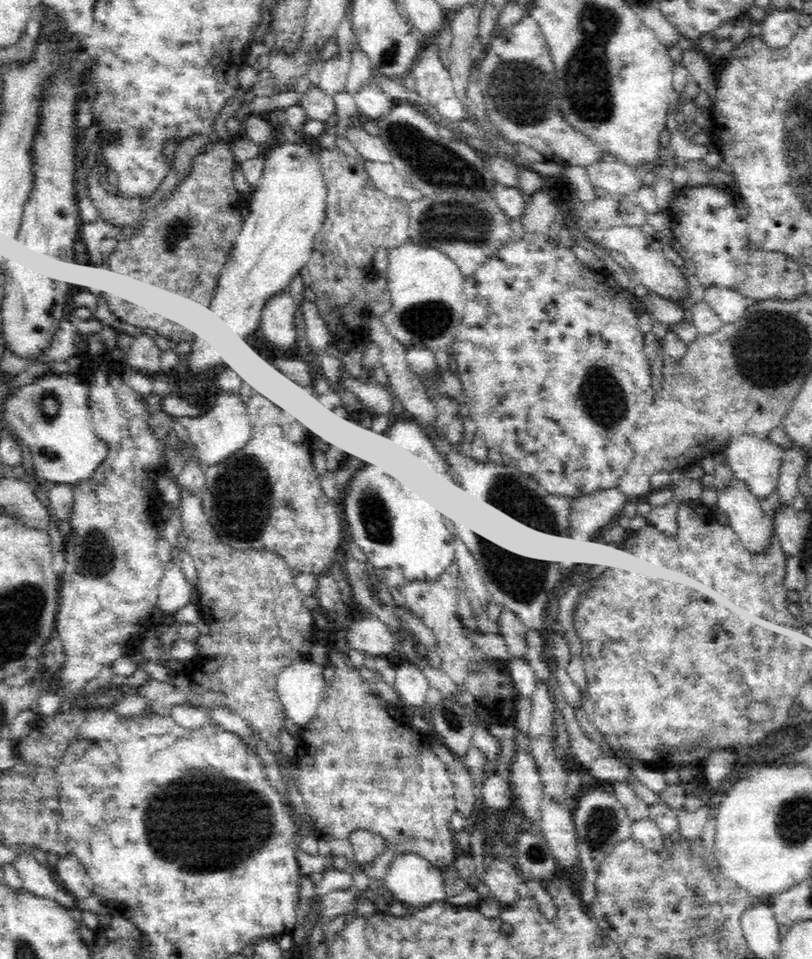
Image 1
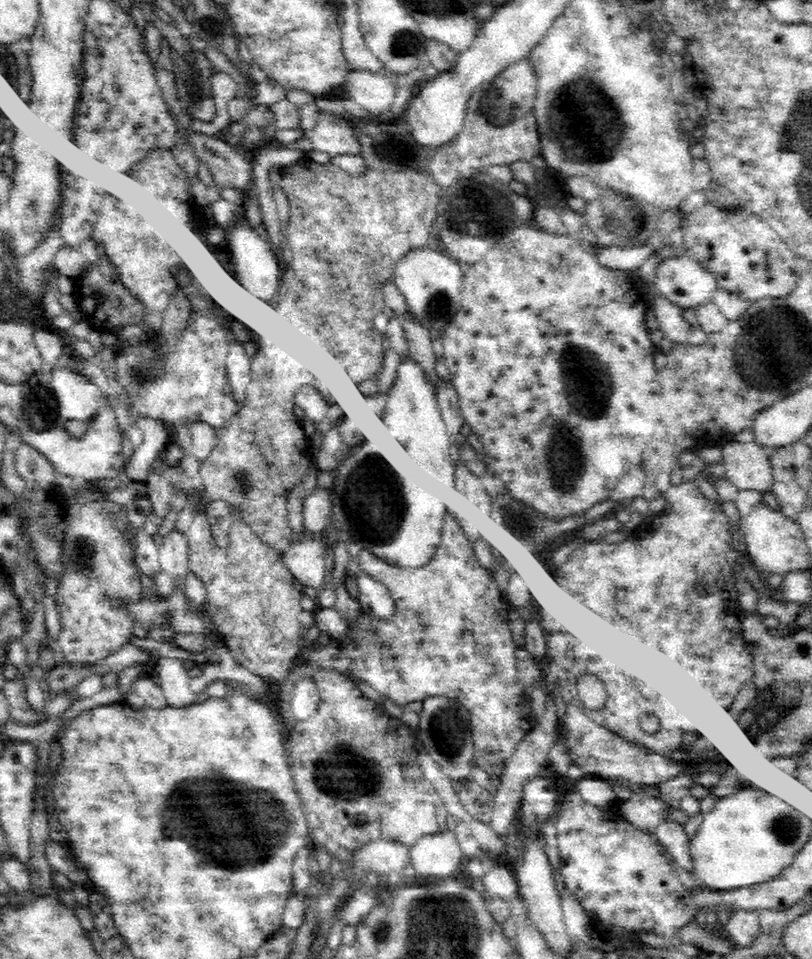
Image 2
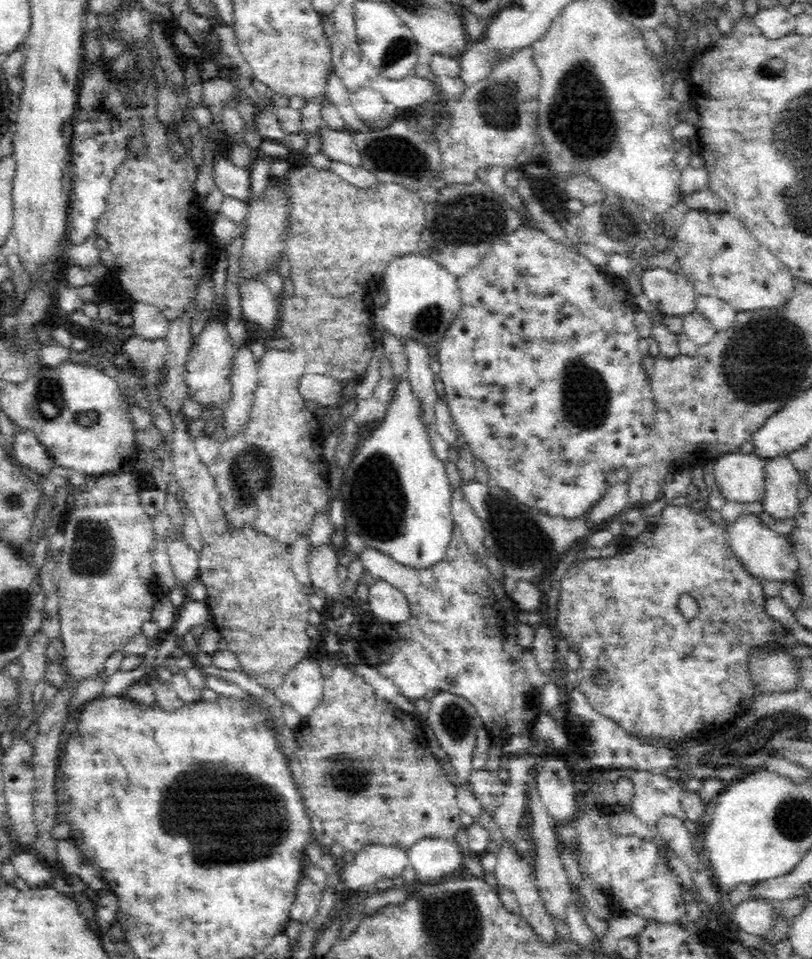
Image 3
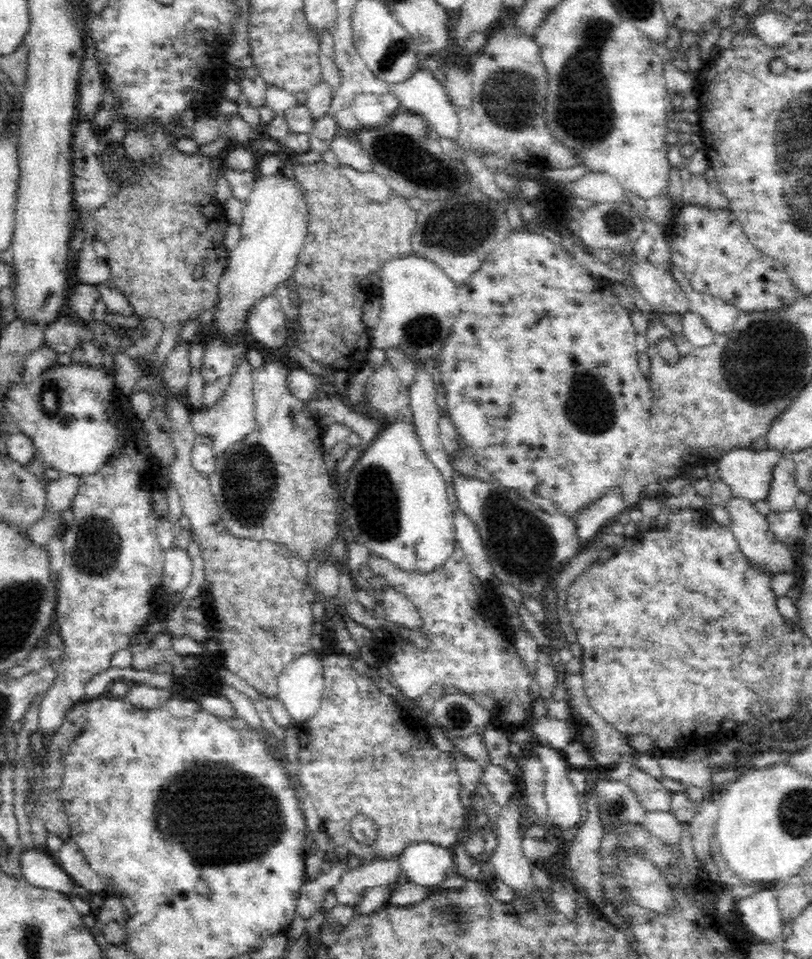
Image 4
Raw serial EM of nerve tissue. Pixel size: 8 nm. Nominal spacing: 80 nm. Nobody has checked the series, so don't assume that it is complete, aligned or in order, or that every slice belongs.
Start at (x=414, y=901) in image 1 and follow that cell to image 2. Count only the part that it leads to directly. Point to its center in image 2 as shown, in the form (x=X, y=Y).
(x=440, y=857)

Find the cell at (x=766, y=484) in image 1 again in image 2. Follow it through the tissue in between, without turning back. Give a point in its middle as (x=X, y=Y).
(x=749, y=464)

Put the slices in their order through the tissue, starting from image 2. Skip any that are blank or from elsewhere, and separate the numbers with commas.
2, 3, 4, 1

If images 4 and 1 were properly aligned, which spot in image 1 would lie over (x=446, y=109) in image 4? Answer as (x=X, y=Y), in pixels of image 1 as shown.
(x=449, y=102)

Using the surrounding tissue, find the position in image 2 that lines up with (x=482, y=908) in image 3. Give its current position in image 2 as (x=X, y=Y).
(x=475, y=916)

